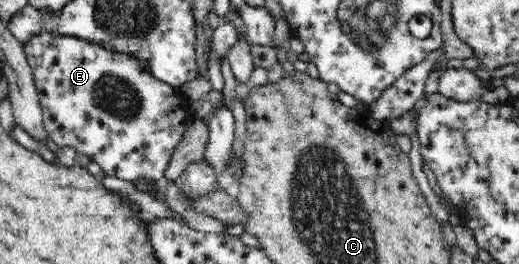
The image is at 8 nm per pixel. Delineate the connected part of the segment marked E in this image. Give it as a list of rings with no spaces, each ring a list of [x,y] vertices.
[[[43,30],[34,33],[23,46],[29,66],[33,69],[43,125],[49,139],[58,147],[72,147],[77,153],[87,155],[90,161],[96,162],[102,168],[104,177],[118,177],[132,183],[140,178],[150,180],[156,186],[154,193],[150,195],[181,214],[182,220],[185,220],[182,221],[184,225],[204,233],[223,233],[226,224],[192,209],[180,188],[164,177],[178,141],[185,136],[186,129],[194,118],[191,103],[178,86],[158,80],[132,54],[108,49],[98,42],[86,40],[86,37],[66,36],[66,33]]]

